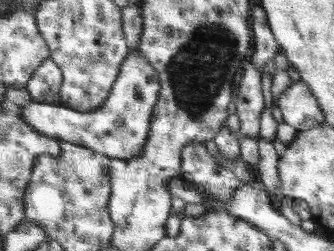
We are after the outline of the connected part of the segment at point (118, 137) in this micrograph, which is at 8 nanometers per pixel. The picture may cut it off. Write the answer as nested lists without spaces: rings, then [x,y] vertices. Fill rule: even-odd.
[[[136,48],[128,52],[124,58],[111,94],[99,110],[82,113],[71,110],[65,105],[34,101],[22,105],[23,120],[46,136],[82,145],[110,159],[134,159],[143,153],[143,145],[148,138],[152,112],[157,104],[160,88],[158,72],[140,54],[140,48]]]

